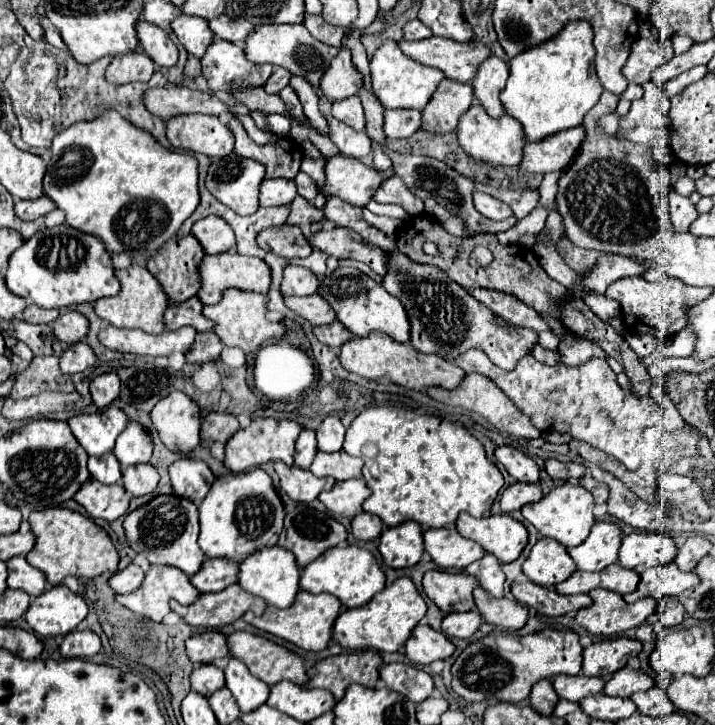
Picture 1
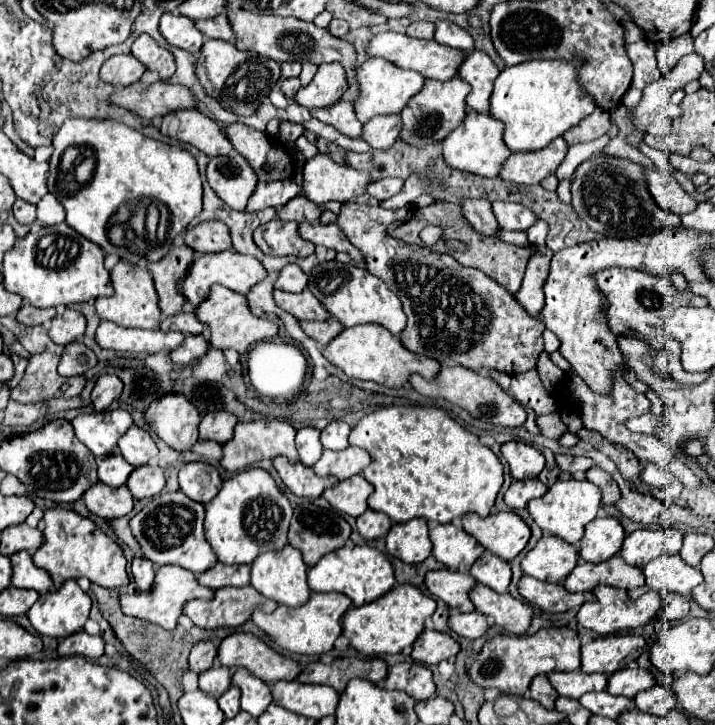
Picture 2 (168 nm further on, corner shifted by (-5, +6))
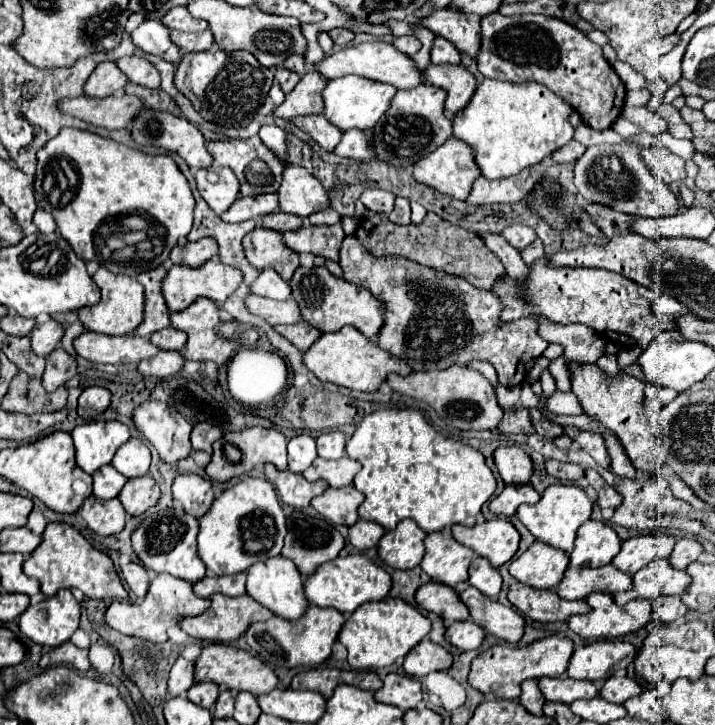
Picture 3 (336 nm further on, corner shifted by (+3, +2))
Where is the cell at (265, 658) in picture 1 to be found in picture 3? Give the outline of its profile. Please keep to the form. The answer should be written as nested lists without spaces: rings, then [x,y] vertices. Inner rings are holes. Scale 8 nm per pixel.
[[[210,643],[202,649],[202,653],[198,655],[198,659],[194,663],[194,679],[198,683],[200,681],[212,681],[216,685],[224,685],[230,691],[248,691],[256,697],[276,689],[276,685],[278,685],[278,677],[274,675],[274,671],[264,661],[250,655],[248,651],[236,649],[236,647],[226,645],[226,643]]]

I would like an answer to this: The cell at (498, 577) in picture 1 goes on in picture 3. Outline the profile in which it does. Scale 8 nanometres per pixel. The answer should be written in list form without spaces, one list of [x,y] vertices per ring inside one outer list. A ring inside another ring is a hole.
[[[474,557],[472,559],[472,565],[470,565],[470,579],[468,579],[468,583],[472,585],[472,587],[476,587],[476,589],[480,589],[486,597],[490,597],[490,599],[494,599],[494,597],[498,597],[498,593],[500,593],[500,589],[502,589],[502,575],[498,573],[498,569],[496,567],[492,567],[490,563],[488,563],[488,559],[484,559],[484,557]]]

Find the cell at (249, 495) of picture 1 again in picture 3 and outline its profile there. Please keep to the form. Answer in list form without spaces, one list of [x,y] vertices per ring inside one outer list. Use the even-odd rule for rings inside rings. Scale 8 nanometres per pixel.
[[[246,477],[226,489],[212,509],[200,519],[198,553],[214,575],[234,575],[246,571],[258,561],[280,555],[286,537],[286,517],[274,487],[264,479]]]

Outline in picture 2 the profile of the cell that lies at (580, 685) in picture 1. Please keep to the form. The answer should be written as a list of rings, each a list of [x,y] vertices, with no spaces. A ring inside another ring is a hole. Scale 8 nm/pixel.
[[[580,669],[570,671],[570,673],[554,671],[548,675],[548,679],[560,695],[572,697],[572,699],[580,699],[588,691],[602,691],[606,689],[606,681],[608,681],[608,677],[602,673],[588,675],[588,673],[582,673]]]

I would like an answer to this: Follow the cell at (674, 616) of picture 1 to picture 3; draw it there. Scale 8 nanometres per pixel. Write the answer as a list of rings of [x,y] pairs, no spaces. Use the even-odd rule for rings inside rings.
[[[658,597],[652,601],[652,611],[654,617],[662,623],[672,623],[680,617],[684,617],[684,613],[688,611],[686,605],[680,601],[680,597]]]

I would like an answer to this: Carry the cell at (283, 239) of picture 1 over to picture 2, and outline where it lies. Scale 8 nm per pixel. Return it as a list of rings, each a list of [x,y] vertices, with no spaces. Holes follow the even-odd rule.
[[[272,219],[270,223],[260,225],[254,231],[256,245],[268,253],[274,255],[300,255],[308,257],[314,253],[314,245],[300,237],[298,223],[284,223],[280,219]]]

